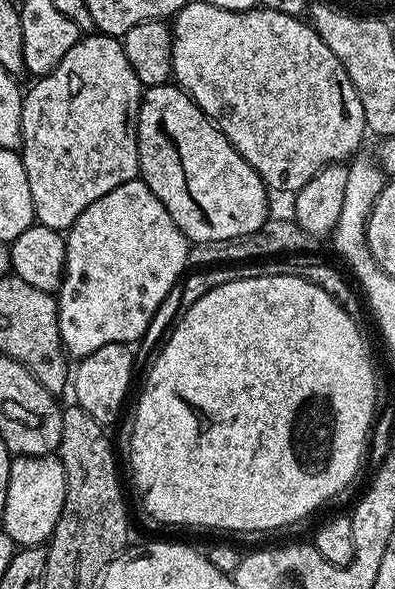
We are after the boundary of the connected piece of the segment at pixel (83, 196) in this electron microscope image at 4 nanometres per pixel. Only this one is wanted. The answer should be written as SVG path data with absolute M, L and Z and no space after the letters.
M98 31L80 36L79 42L69 47L65 59L57 63L55 70L34 83L36 85L23 95L23 166L33 195L36 222L50 229L66 231L89 203L97 203L97 199L109 195L113 187L121 187L121 183L139 177L139 144L135 128L145 87L137 79L137 71L129 67L129 59L125 59L122 40Z

